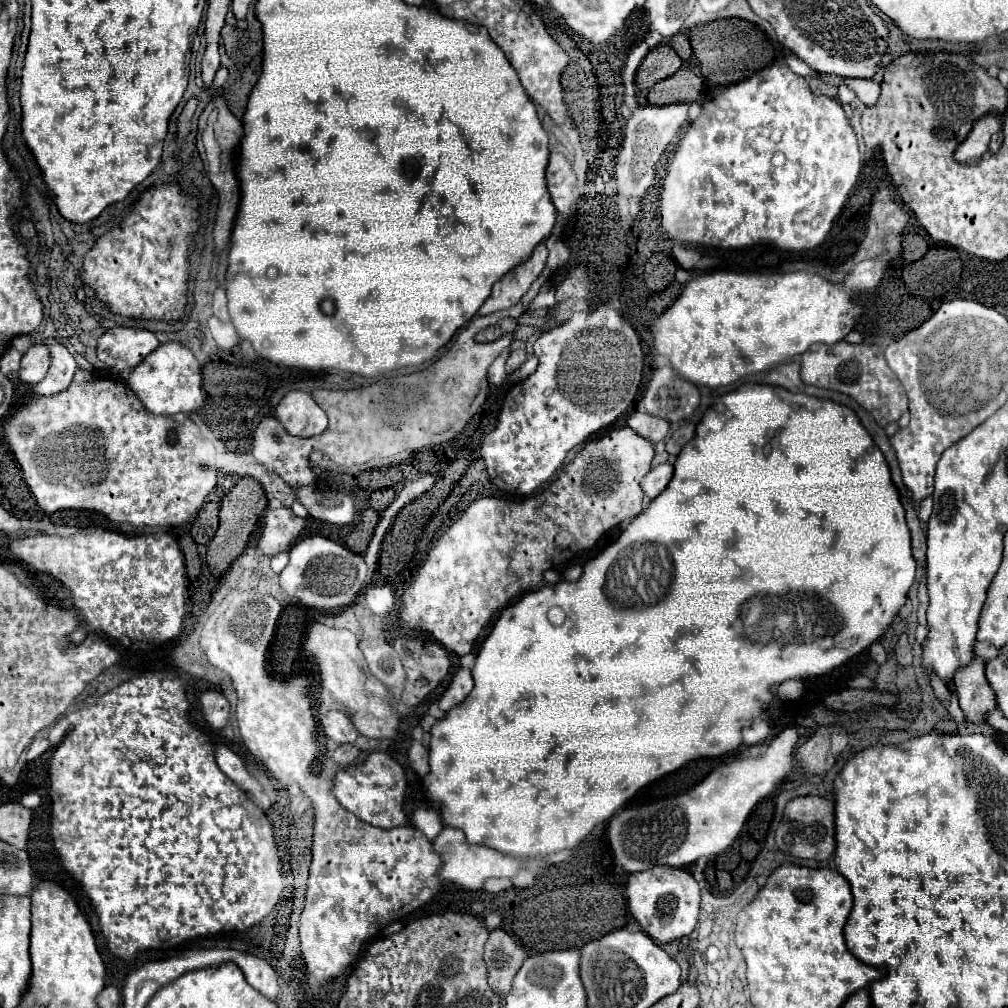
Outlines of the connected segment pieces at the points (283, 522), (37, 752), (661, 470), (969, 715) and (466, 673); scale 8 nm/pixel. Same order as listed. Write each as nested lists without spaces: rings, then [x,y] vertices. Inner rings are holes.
[[[277,508],[265,512],[263,528],[257,540],[257,548],[269,558],[287,552],[305,528],[305,520],[297,518],[291,508]]]
[[[35,738],[27,750],[27,760],[35,760],[37,756],[41,756],[45,750],[49,748],[49,742],[45,738]]]
[[[669,462],[657,464],[641,480],[641,490],[643,490],[645,496],[649,496],[653,500],[653,498],[657,498],[667,488],[671,478],[673,478],[673,466]]]
[[[977,656],[965,672],[957,672],[953,678],[957,696],[959,696],[959,706],[969,722],[983,722],[987,720],[989,712],[997,708],[995,694],[989,688],[989,682],[985,680],[985,660]]]
[[[457,668],[455,674],[453,674],[453,680],[449,684],[449,688],[443,692],[441,700],[439,700],[439,706],[443,712],[447,712],[451,706],[459,704],[465,700],[465,696],[471,692],[473,688],[473,676],[471,676],[471,670],[469,668]]]

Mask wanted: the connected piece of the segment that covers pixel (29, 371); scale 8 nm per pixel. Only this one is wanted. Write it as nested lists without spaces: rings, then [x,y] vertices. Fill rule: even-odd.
[[[31,346],[23,358],[19,368],[19,378],[25,384],[37,384],[45,378],[49,370],[49,350],[45,346]]]

